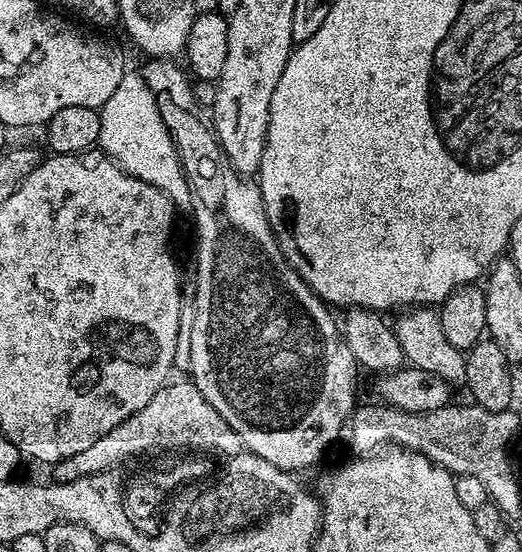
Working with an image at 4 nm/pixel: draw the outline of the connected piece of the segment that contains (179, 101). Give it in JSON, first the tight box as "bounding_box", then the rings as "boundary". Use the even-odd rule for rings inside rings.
{"bounding_box":[139,59,359,471],"boundary":[[[149,59],[144,62],[146,65],[139,69],[141,78],[151,87],[151,91],[157,94],[159,100],[159,115],[167,127],[167,131],[174,139],[175,148],[179,159],[181,160],[181,169],[185,173],[185,178],[189,184],[189,190],[193,196],[191,214],[193,221],[197,224],[197,298],[193,301],[193,322],[188,322],[187,337],[189,333],[189,369],[191,380],[196,385],[197,390],[219,411],[219,415],[239,435],[242,446],[248,452],[254,453],[257,457],[267,459],[275,467],[283,471],[294,471],[293,469],[309,469],[312,465],[317,465],[325,457],[325,437],[342,436],[347,422],[355,408],[353,401],[353,392],[357,389],[357,373],[359,366],[351,355],[351,347],[347,347],[345,334],[342,326],[332,317],[330,306],[326,305],[313,289],[309,282],[305,280],[300,272],[296,273],[291,266],[285,262],[285,253],[281,250],[281,245],[277,242],[277,237],[273,234],[275,229],[274,222],[270,221],[269,215],[265,210],[263,195],[261,194],[260,184],[246,179],[237,173],[231,167],[223,147],[219,143],[216,133],[213,132],[213,126],[208,120],[204,121],[204,116],[199,112],[199,105],[193,102],[193,85],[190,74],[173,59]]]}

